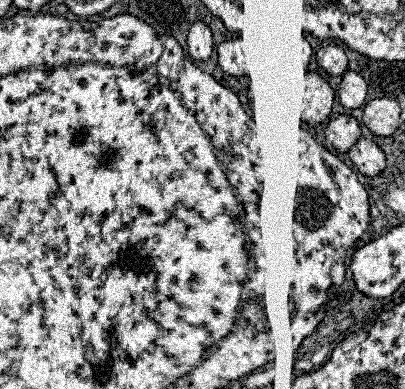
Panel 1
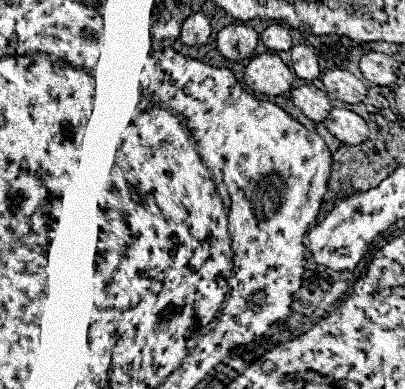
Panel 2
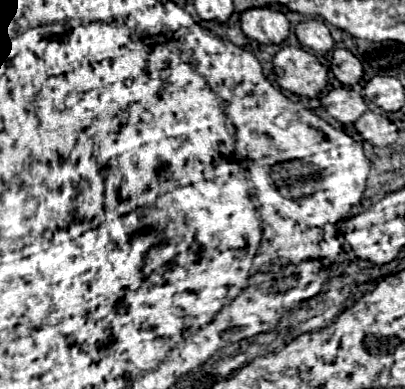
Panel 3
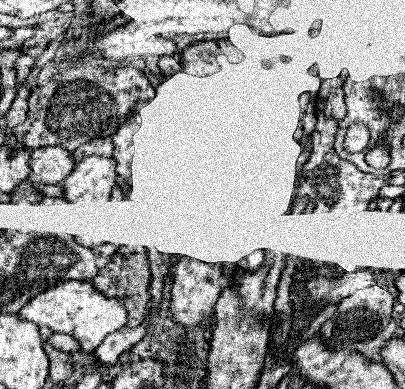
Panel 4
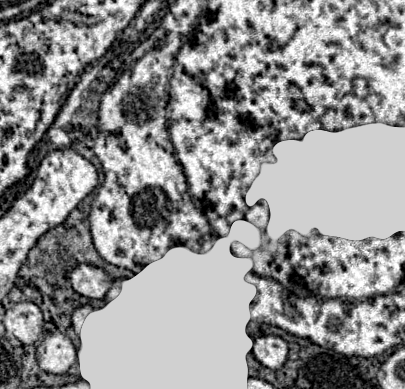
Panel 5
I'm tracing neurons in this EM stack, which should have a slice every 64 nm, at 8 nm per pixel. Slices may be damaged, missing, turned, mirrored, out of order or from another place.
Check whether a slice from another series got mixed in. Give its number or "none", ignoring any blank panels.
4

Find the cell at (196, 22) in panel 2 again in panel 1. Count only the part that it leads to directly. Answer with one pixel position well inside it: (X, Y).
(200, 41)

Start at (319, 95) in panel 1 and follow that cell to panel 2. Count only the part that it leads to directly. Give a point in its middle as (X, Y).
(267, 74)

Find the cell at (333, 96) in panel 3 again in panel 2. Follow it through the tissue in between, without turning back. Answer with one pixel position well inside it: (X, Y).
(310, 99)

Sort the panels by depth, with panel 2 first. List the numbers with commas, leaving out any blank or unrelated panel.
2, 5, 3, 1

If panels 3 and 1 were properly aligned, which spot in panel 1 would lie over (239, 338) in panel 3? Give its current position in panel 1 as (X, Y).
(234, 378)

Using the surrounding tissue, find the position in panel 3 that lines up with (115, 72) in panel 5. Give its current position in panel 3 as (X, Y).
(289, 316)

